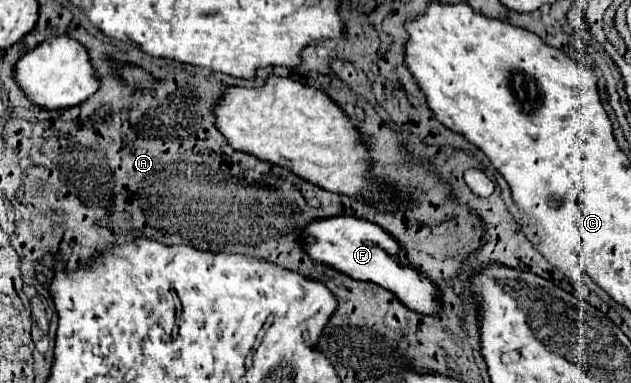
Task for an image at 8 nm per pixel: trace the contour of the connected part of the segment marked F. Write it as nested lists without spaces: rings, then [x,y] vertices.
[[[336,216],[326,220],[314,220],[302,232],[302,242],[304,250],[314,260],[348,274],[354,280],[380,284],[382,288],[396,294],[396,298],[400,298],[410,310],[416,310],[418,314],[440,314],[440,288],[422,270],[416,270],[416,266],[412,266],[406,260],[404,246],[400,246],[400,242],[396,242],[384,228],[368,220]]]

